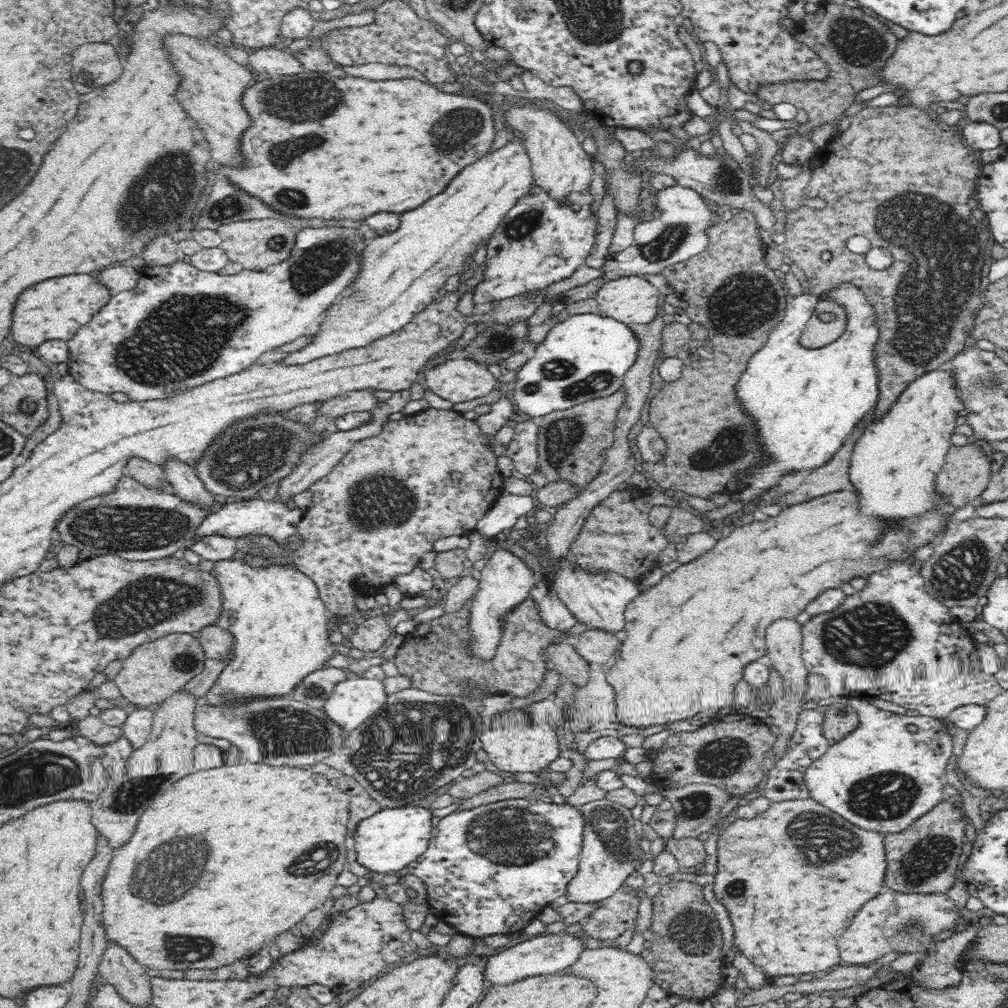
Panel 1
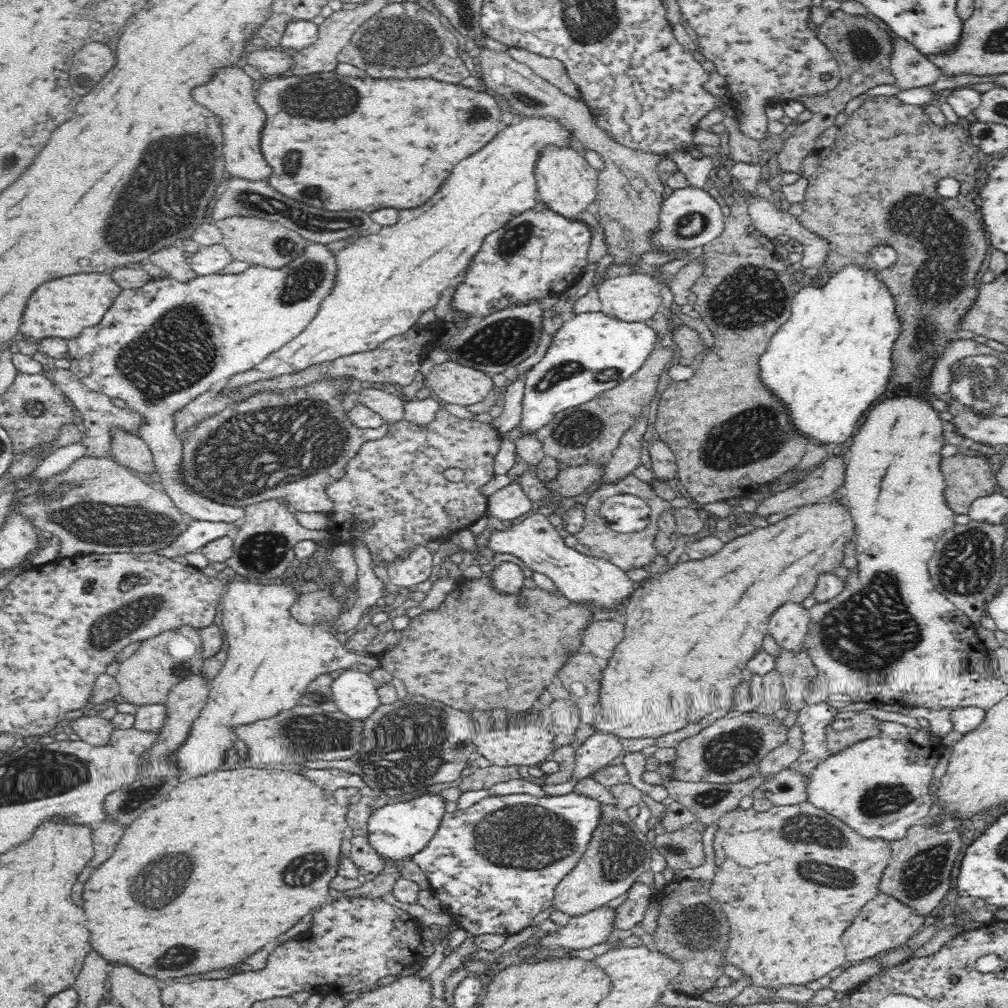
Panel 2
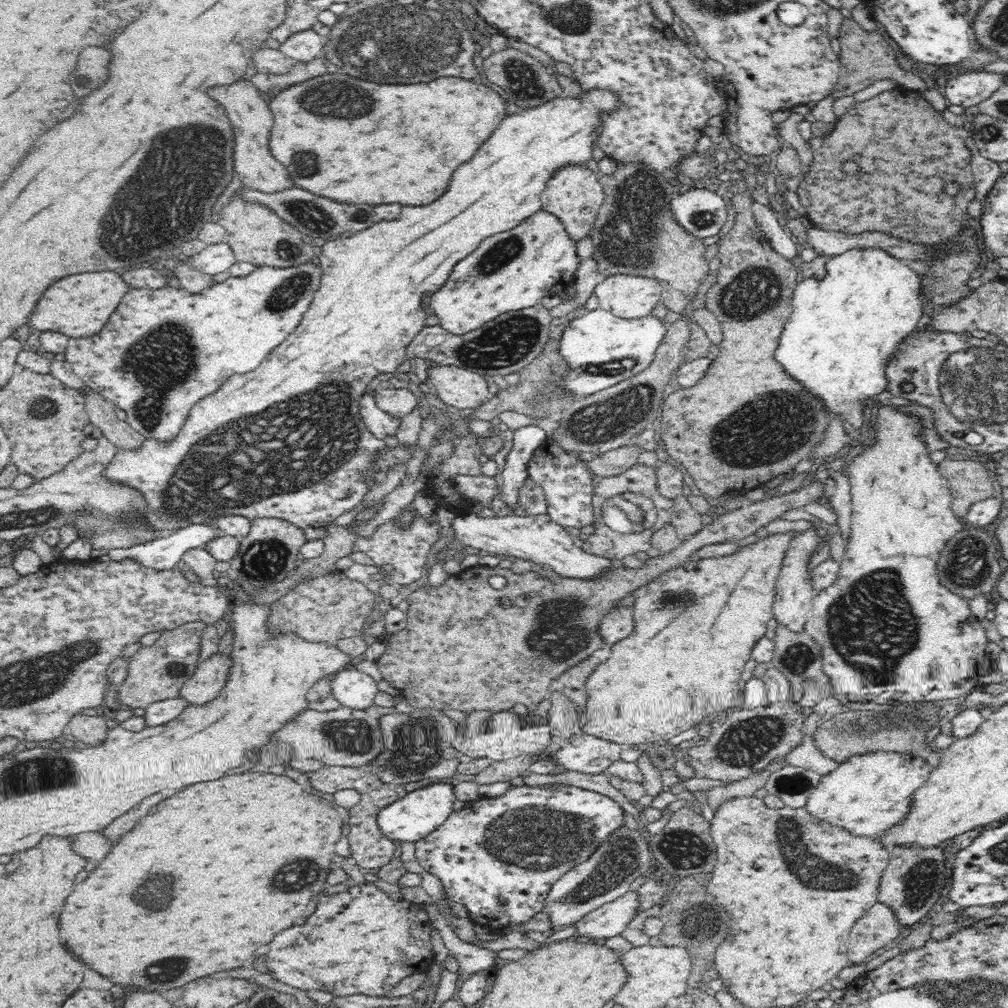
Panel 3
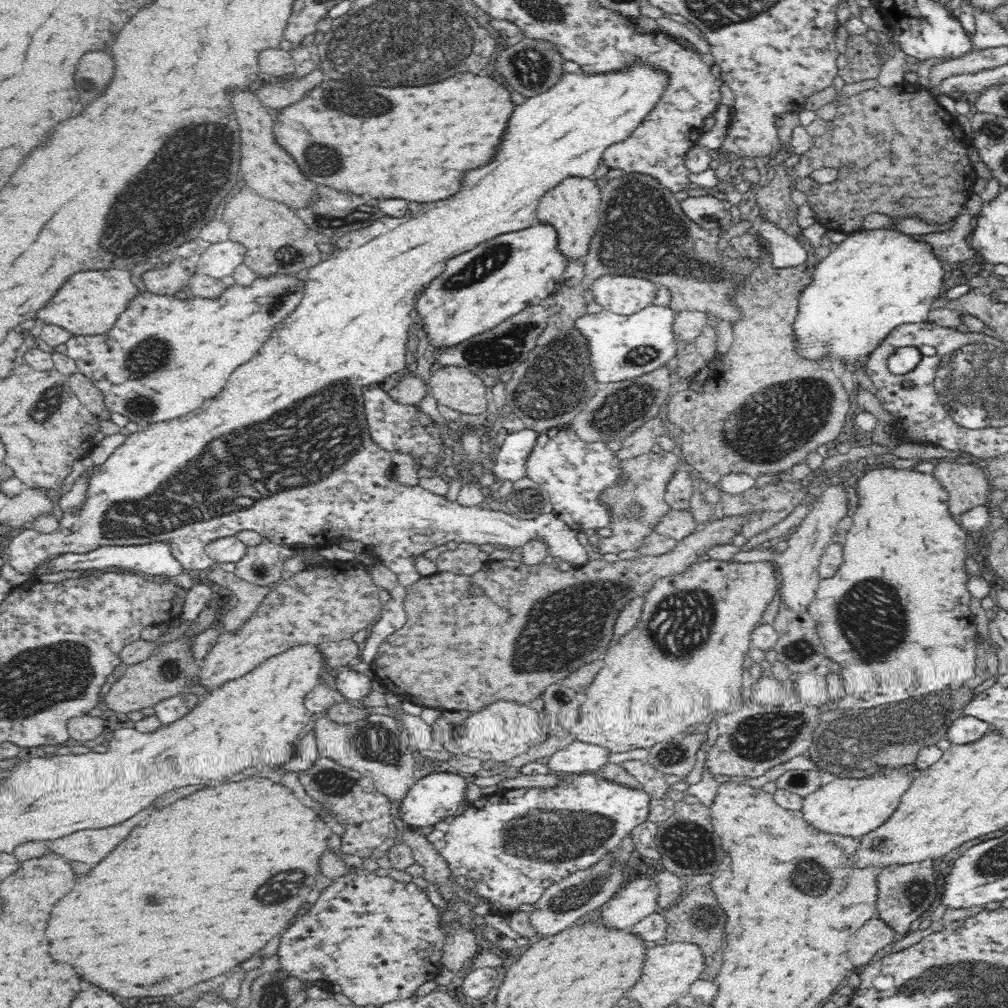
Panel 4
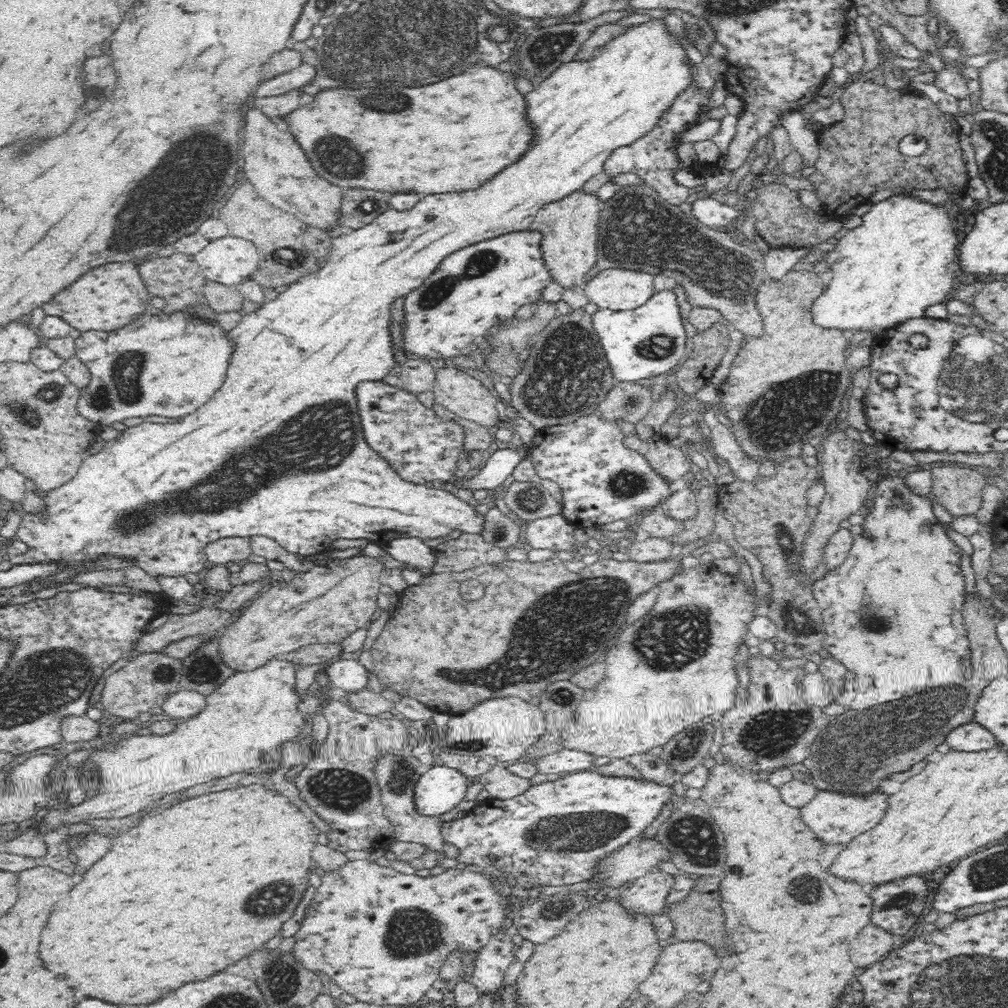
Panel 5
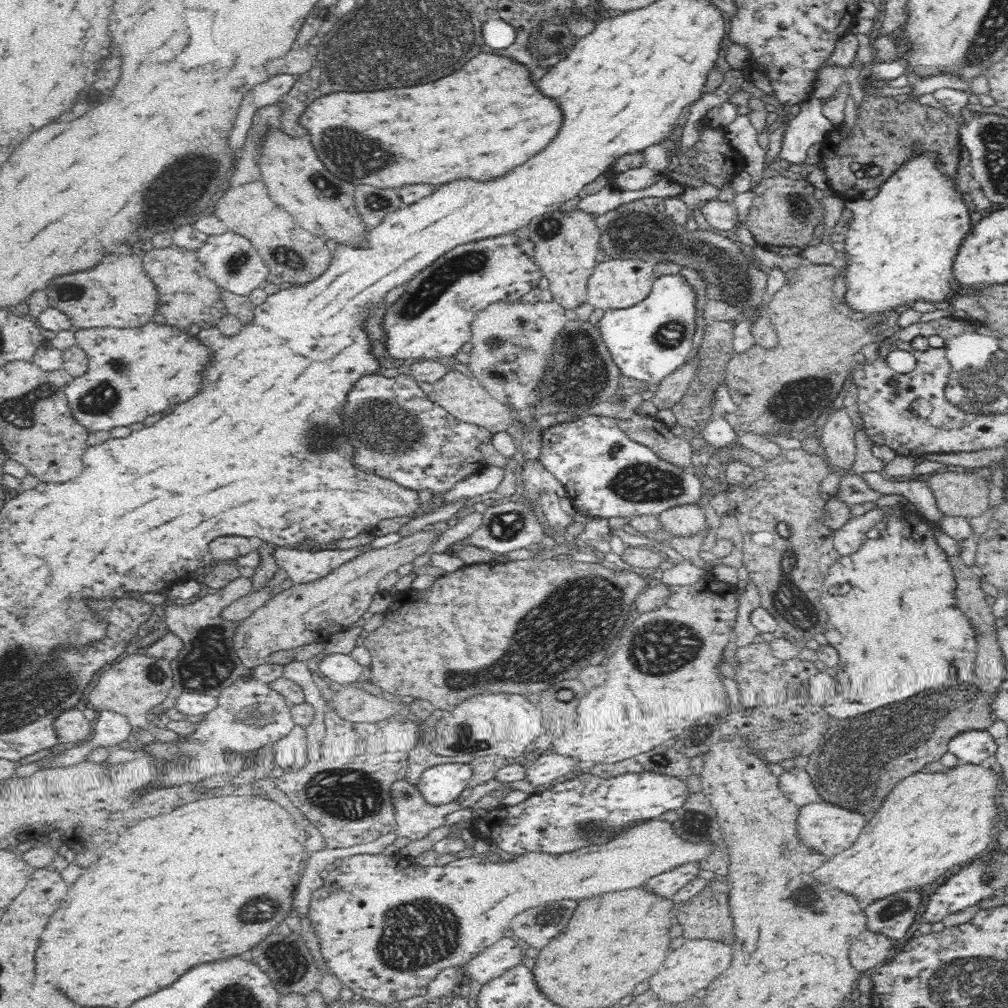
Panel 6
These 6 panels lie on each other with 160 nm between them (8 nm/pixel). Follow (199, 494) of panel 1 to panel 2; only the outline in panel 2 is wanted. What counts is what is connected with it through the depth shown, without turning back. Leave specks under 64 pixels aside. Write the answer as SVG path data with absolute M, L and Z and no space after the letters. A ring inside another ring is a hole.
M309 243L302 257L280 269L252 265L240 274L197 275L192 282L178 282L170 276L153 279L146 286L123 289L98 326L87 328L79 337L67 340L69 369L90 390L103 392L111 399L120 398L128 410L139 414L137 434L152 451L155 472L160 476L163 490L180 511L188 513L194 520L225 522L239 527L245 519L245 510L212 502L181 483L177 470L183 441L176 435L178 412L198 394L208 392L214 384L220 384L234 374L256 368L262 358L296 338L316 316L320 301L332 288L336 269L334 253L326 245ZM152 354L166 354L166 360L152 360ZM146 360L150 360L150 364L144 368Z

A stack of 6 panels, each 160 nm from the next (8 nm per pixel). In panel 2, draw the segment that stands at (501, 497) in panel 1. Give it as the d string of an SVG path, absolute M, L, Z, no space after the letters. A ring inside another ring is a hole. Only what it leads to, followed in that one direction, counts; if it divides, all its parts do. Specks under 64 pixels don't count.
M516 480L497 490L488 499L486 516L498 520L513 520L527 514L532 509L532 502Z

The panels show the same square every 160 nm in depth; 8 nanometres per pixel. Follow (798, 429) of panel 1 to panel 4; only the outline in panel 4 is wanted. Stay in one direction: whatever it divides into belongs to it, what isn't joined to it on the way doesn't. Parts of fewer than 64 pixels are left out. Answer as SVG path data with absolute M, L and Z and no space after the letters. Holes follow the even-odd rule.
M876 228L876 229L864 229L860 231L853 231L852 233L845 233L845 237L831 249L830 254L815 266L815 273L812 276L812 282L800 292L799 313L796 316L794 326L796 326L796 334L800 334L804 338L804 344L808 344L808 352L810 357L820 356L820 354L828 353L828 356L832 360L838 360L845 364L851 370L855 370L855 362L862 358L864 364L868 358L868 355L876 348L876 345L897 326L904 323L924 322L928 320L929 314L933 309L932 304L934 300L940 299L942 296L942 286L944 286L944 277L946 276L946 270L944 270L943 260L936 255L932 243L926 238L918 238L914 234L904 234L900 230L894 230L894 228Z

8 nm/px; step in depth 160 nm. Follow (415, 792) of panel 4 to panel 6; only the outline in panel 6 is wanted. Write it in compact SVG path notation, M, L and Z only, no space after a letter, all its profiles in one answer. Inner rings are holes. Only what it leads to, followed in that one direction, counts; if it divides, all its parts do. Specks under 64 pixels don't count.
M446 763L432 766L425 770L416 787L430 804L446 804L456 801L458 796L468 788L468 780L472 778L472 766L469 763Z

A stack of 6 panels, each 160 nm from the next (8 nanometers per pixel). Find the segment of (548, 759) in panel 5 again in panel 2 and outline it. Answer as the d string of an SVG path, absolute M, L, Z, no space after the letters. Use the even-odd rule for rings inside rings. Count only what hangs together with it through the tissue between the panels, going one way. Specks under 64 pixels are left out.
M595 732L588 736L575 751L575 767L571 778L560 784L549 785L548 788L541 787L547 795L562 796L569 794L578 780L590 774L594 774L596 770L612 764L616 758L620 758L622 752L622 744L620 740L606 732Z

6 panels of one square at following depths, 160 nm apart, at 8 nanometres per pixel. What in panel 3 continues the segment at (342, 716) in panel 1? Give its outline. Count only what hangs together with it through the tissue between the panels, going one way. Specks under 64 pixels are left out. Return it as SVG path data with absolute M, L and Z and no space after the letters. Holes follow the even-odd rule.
M343 670L331 677L333 696L342 705L355 709L368 709L379 691L370 676L354 670Z

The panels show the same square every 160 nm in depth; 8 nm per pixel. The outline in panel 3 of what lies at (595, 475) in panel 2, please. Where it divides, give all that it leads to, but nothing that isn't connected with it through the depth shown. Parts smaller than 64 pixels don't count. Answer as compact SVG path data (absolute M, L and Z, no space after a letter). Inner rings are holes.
M629 442L624 446L589 457L588 465L598 478L609 477L623 473L627 468L634 466L642 452L644 452L642 445L636 446L633 442Z

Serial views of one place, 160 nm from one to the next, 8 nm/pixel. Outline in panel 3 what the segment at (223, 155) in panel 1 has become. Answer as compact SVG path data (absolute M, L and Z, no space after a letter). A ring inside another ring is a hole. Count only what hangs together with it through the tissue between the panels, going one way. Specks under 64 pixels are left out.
M249 77L248 82L244 80L244 82L236 82L236 84L232 84L232 86L218 86L216 90L212 90L212 96L226 106L226 112L228 112L228 116L230 116L230 123L235 130L234 166L236 166L236 172L238 172L238 176L244 184L244 188L260 193L264 192L265 194L275 194L298 188L296 182L290 178L286 167L280 163L270 151L269 141L275 120L273 119L268 103L264 101L262 94L260 94L260 91L253 85Z

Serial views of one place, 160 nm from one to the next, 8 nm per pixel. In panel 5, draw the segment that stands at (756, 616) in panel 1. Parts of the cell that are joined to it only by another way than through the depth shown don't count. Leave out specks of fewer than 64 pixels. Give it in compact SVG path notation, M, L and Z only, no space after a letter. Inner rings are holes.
M705 564L694 566L694 568L690 568L690 570L684 572L684 574L675 574L672 578L659 582L656 589L658 591L658 601L654 608L652 608L646 616L640 618L638 622L626 626L626 628L616 636L616 642L614 642L614 646L606 652L606 660L604 660L604 662L606 662L606 678L602 679L600 686L597 684L596 687L586 689L580 704L575 708L574 732L570 734L570 738L566 736L566 742L564 742L564 736L562 736L562 744L566 746L567 750L587 752L594 756L594 758L597 756L606 756L606 758L610 759L629 758L632 755L646 754L646 752L653 748L662 748L674 738L674 736L682 732L684 728L700 722L703 718L706 718L706 716L714 717L722 715L734 708L736 688L739 686L735 669L738 657L737 651L739 645L748 635L748 624L750 624L751 620L755 617L753 612L759 607L759 603L761 602L758 596L750 595L750 592L747 592L744 583L737 575L721 573L717 571L716 568ZM672 654L686 654L686 660L688 660L688 662L674 662L674 664L670 664L670 660L668 660L666 656L672 656Z

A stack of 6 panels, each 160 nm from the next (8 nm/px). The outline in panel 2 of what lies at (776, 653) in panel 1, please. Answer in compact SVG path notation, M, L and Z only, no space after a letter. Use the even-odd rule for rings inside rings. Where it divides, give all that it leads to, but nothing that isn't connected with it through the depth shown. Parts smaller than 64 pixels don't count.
M800 602L782 604L768 622L768 634L780 648L798 650L804 647L811 622L810 610Z

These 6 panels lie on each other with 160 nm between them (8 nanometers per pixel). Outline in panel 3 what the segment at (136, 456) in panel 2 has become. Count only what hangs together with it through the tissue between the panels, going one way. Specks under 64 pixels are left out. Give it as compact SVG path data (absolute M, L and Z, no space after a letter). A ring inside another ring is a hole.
M85 385L80 390L84 402L85 413L96 433L100 433L116 450L134 450L140 448L146 438L134 430L127 421L121 421L116 416L116 408L105 399L101 393Z

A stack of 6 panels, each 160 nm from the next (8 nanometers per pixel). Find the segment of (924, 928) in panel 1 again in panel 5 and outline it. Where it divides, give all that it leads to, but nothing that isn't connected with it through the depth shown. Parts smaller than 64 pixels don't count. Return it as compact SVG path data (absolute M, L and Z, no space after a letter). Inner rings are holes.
M870 924L860 932L860 938L856 938L856 942L852 944L850 956L861 971L885 958L893 950L892 946L894 935Z

